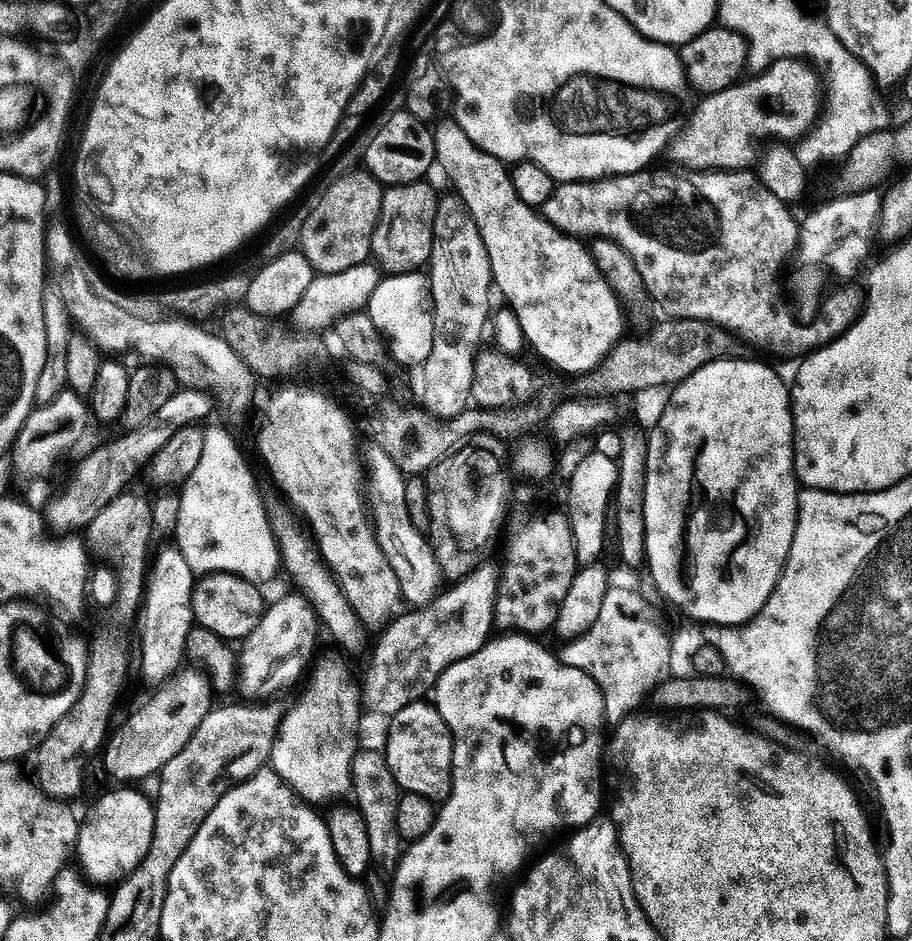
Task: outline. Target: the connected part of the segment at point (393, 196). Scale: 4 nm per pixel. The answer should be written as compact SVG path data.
M427 179L415 180L409 184L390 184L384 188L382 206L378 214L378 222L372 235L372 256L375 263L385 273L414 272L423 269L431 254L432 235L434 234L434 218L438 201L438 192L428 185Z

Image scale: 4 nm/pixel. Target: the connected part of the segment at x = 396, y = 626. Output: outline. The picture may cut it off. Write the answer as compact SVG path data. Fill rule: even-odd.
M481 561L461 580L441 591L433 604L402 612L383 627L364 674L363 705L391 716L410 702L425 697L454 661L476 653L495 623L497 586L502 575L496 563Z

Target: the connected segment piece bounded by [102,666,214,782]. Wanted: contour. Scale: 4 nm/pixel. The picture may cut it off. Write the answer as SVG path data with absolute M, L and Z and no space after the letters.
M181 667L162 685L141 708L134 709L132 716L121 722L120 729L116 733L113 731L103 745L104 768L116 782L136 782L132 780L155 777L160 768L166 766L166 762L170 762L186 742L190 742L190 734L198 730L198 722L202 722L204 715L214 707L212 685L195 667Z

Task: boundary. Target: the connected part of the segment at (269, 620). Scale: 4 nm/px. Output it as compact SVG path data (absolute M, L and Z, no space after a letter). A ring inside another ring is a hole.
M303 594L284 596L267 605L254 630L244 637L238 648L238 688L248 698L272 698L288 688L304 672L304 656L300 648L316 644L318 619L312 604Z

